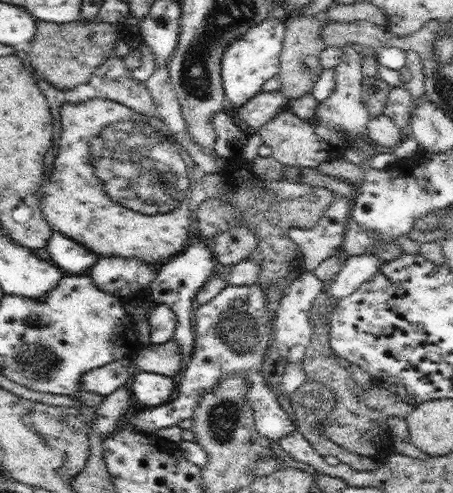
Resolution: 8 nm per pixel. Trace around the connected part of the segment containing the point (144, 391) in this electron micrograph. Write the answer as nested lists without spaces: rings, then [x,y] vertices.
[[[137,371],[130,380],[136,399],[146,406],[159,406],[174,400],[176,379],[155,372]]]

